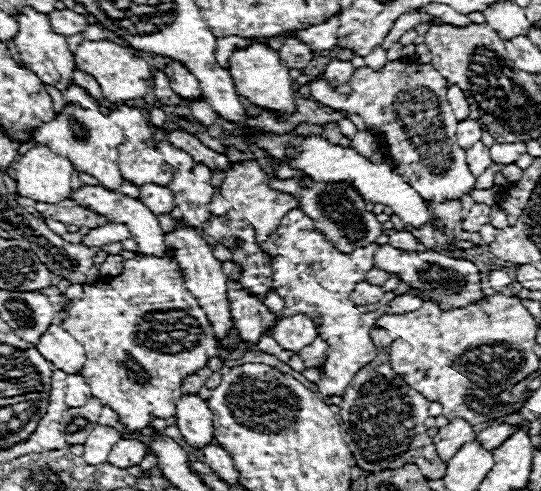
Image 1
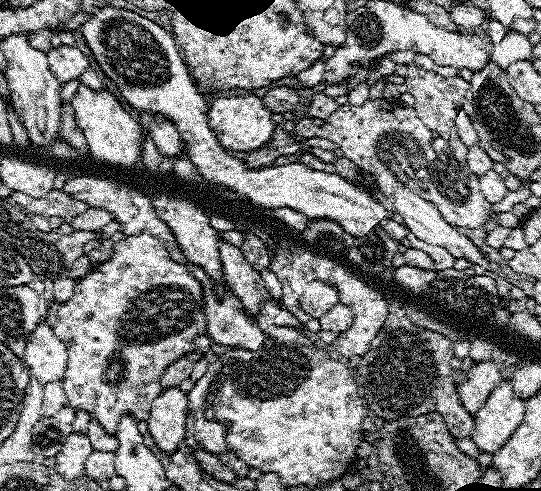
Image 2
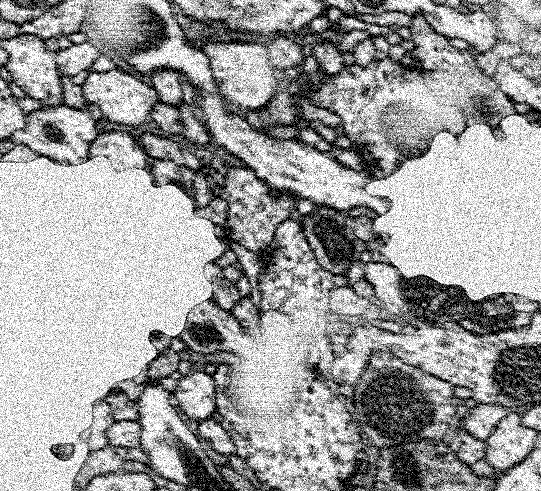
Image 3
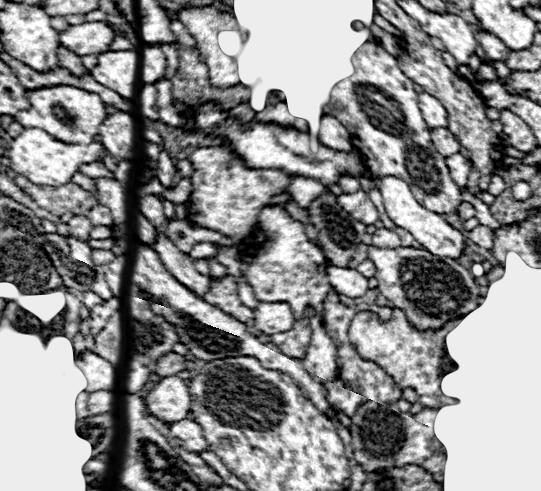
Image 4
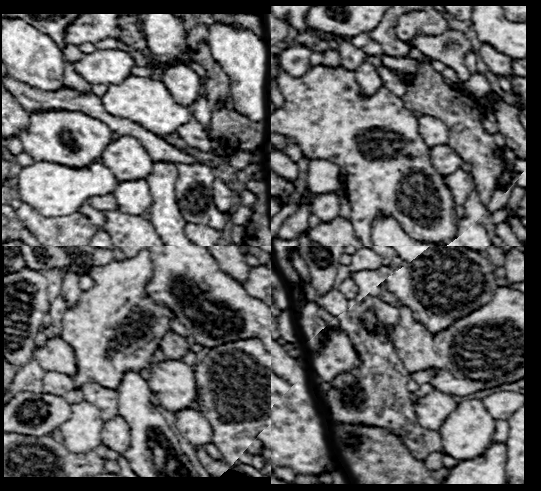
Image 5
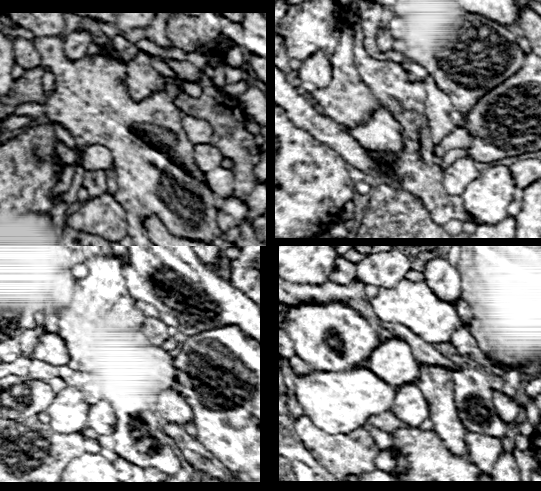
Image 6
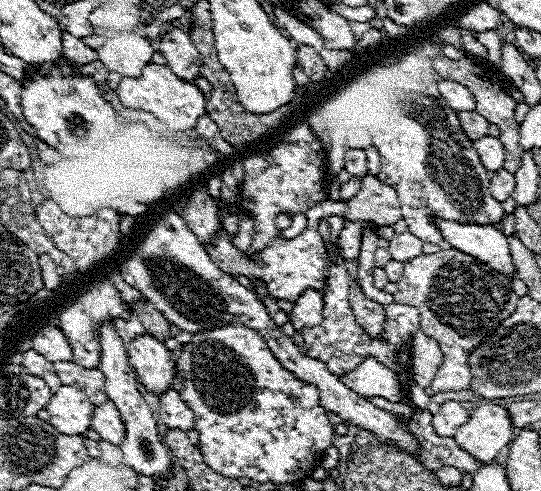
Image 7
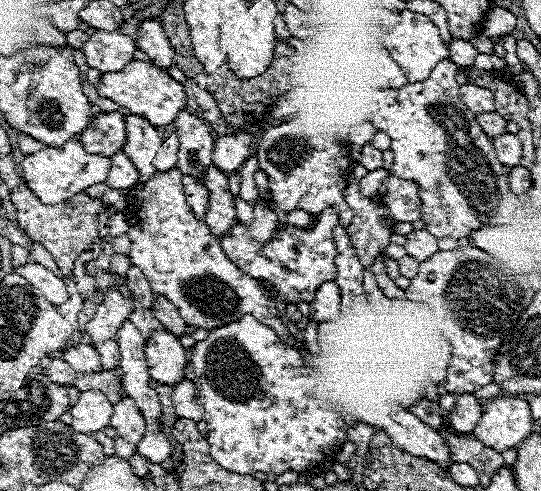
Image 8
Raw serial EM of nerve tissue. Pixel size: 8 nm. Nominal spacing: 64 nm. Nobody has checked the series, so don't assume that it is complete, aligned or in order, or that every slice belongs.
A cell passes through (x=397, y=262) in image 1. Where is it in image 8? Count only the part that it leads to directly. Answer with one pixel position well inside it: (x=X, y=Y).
(x=475, y=300)

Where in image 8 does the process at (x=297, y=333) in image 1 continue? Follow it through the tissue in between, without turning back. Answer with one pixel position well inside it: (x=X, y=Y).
(x=327, y=308)

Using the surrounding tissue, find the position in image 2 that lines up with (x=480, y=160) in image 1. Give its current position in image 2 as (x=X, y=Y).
(x=495, y=190)

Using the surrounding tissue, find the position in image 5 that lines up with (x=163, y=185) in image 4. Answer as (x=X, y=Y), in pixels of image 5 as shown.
(x=219, y=212)

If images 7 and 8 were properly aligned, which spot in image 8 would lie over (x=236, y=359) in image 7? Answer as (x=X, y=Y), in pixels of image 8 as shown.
(x=252, y=356)

